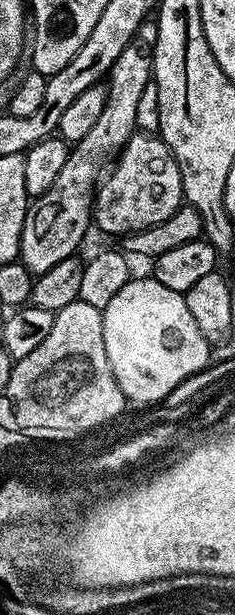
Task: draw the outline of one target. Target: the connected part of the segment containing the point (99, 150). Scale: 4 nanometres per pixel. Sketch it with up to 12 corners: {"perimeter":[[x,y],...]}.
{"perimeter":[[156,21],[109,69],[107,104],[28,207],[19,261],[34,276],[82,249],[107,163],[137,130]]}

